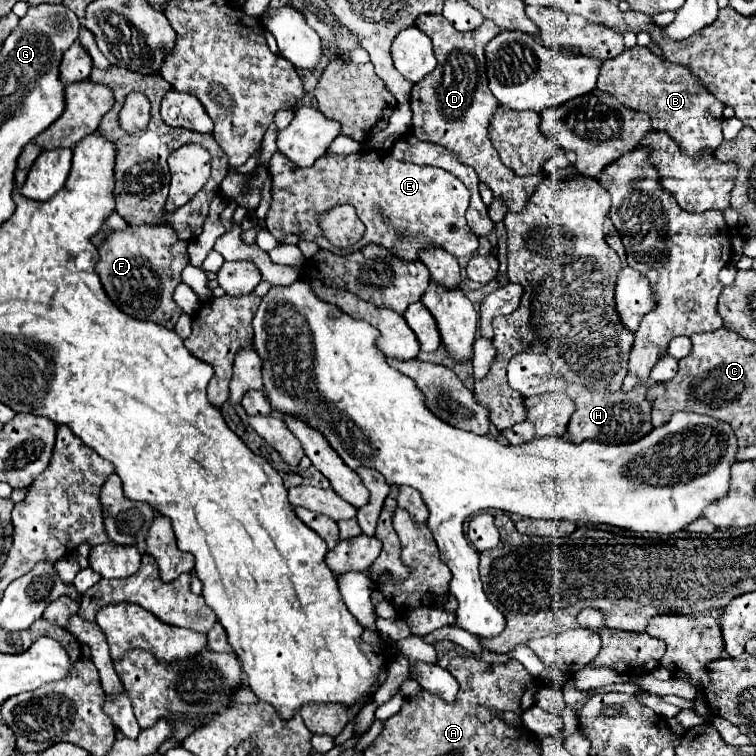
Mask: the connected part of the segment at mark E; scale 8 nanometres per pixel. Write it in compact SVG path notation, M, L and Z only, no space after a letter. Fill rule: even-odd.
M277 150L269 160L269 170L273 174L273 202L265 226L281 242L297 244L299 240L311 240L317 242L319 248L333 250L333 254L349 254L353 252L351 248L359 250L373 242L393 250L405 260L415 260L417 250L429 244L441 246L457 258L477 250L477 236L465 222L469 190L443 168L399 162L385 150L367 150L351 156L327 154L313 166L299 168ZM337 204L351 204L365 224L363 238L345 250L333 248L333 244L327 242L317 220L319 214L325 214ZM287 234L297 238L287 238Z

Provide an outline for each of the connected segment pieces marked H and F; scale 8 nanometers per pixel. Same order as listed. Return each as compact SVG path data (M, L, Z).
M569 384L569 394L577 406L573 412L569 426L567 426L567 438L575 444L595 438L605 444L627 444L633 440L643 438L643 434L653 430L653 424L649 420L649 402L645 398L647 386L635 386L631 392L613 392L613 394L601 394L593 390L585 390L583 386Z
M127 226L125 230L115 230L99 248L101 260L95 266L95 272L101 278L101 284L111 298L111 302L135 320L149 320L165 328L175 328L181 308L173 302L173 290L181 282L181 270L189 264L187 242L181 242L169 226Z

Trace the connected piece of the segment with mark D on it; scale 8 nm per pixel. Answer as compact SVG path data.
M421 14L415 26L431 38L437 56L437 68L421 82L417 82L411 90L413 136L425 142L441 144L459 154L465 164L475 168L479 180L491 188L493 196L507 204L509 212L521 212L547 174L513 174L507 166L501 164L499 154L489 140L489 124L499 102L489 90L485 72L485 46L501 32L501 28L497 28L495 22L483 20L479 28L471 32L459 32L447 22L443 14Z

